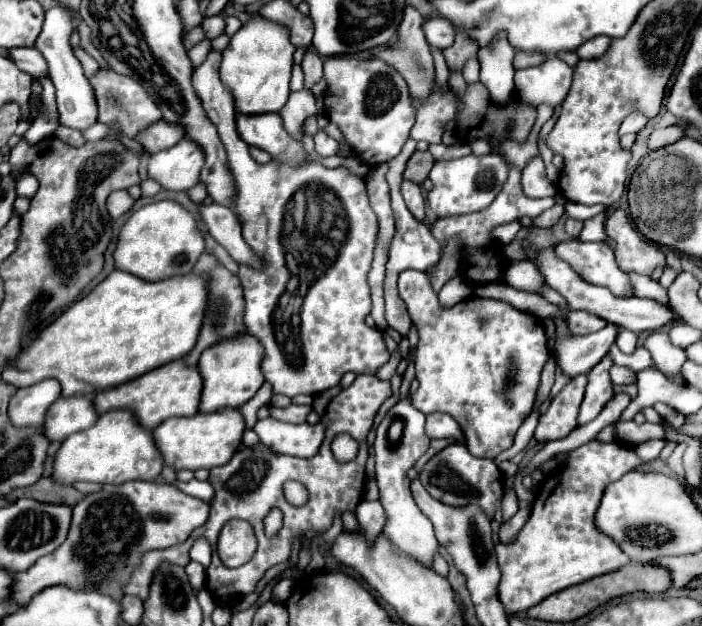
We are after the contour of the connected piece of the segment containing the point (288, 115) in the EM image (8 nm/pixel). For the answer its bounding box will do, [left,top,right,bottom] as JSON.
[279,89,319,139]

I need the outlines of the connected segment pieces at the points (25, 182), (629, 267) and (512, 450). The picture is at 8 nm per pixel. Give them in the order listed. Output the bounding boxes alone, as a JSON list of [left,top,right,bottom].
[[17,175,37,197],[605,209,665,277],[494,409,540,466]]

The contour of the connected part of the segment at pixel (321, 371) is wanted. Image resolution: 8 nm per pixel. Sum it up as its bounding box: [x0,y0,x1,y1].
[193,51,389,397]

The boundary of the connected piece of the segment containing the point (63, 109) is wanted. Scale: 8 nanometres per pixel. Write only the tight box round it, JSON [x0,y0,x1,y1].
[35,5,97,129]

